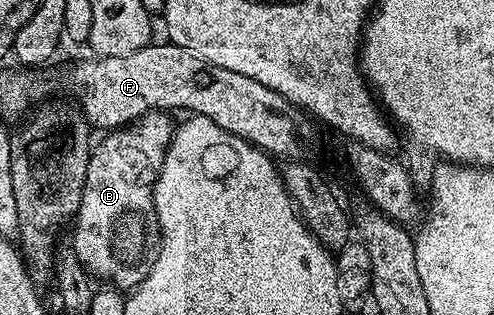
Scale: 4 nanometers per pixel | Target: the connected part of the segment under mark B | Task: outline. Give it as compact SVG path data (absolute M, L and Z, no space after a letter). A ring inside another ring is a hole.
M157 110L154 112L148 112L146 115L140 117L139 120L119 129L112 130L107 133L108 136L99 145L98 143L93 147L92 155L88 157L88 169L86 170L86 186L82 190L82 202L80 208L76 211L74 217L74 225L76 229L72 232L72 243L70 243L70 249L77 256L78 262L84 269L87 269L93 277L97 276L112 276L111 283L115 287L121 290L131 290L136 287L137 284L141 284L144 281L144 275L147 274L150 261L155 257L158 251L158 245L160 242L160 225L156 222L154 215L156 207L152 201L152 188L156 184L156 180L160 176L160 167L164 161L164 149L168 147L168 143L172 141L172 133L174 131L174 124L171 124L167 120L163 111Z

